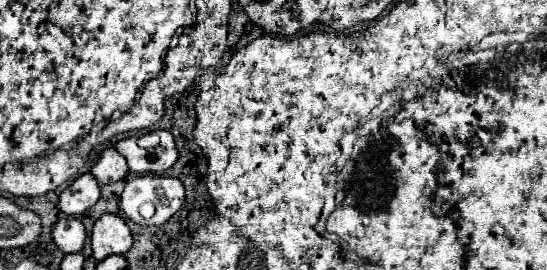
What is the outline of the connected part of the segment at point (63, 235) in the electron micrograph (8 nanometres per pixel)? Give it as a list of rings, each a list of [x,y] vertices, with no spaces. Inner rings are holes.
[[[61,217],[57,219],[53,231],[53,241],[63,253],[77,253],[83,249],[85,243],[85,227],[77,217]]]

